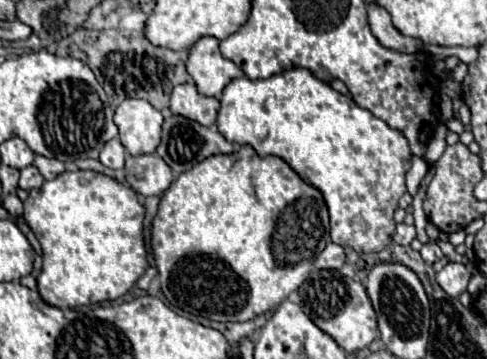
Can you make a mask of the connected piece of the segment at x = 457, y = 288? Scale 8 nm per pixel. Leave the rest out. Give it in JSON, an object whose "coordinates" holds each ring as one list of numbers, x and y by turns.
{"coordinates":[[449,262,441,272,437,272,437,284,449,294,449,296,461,296,467,290,467,284,471,280,469,270,465,264,453,264]]}

